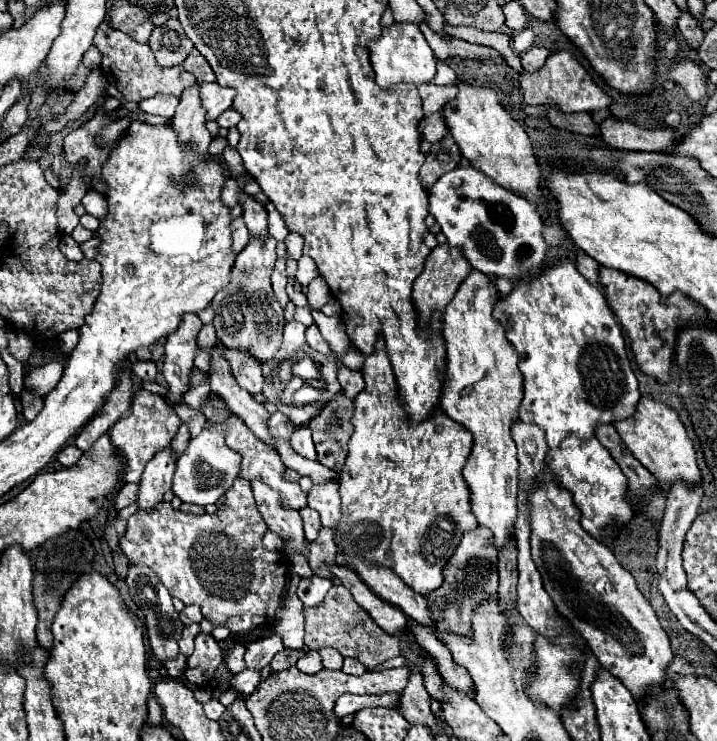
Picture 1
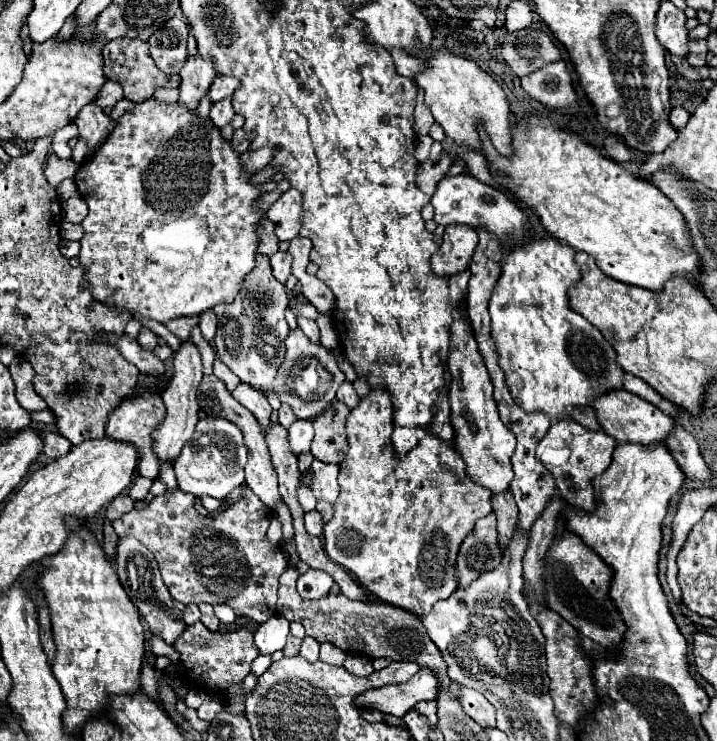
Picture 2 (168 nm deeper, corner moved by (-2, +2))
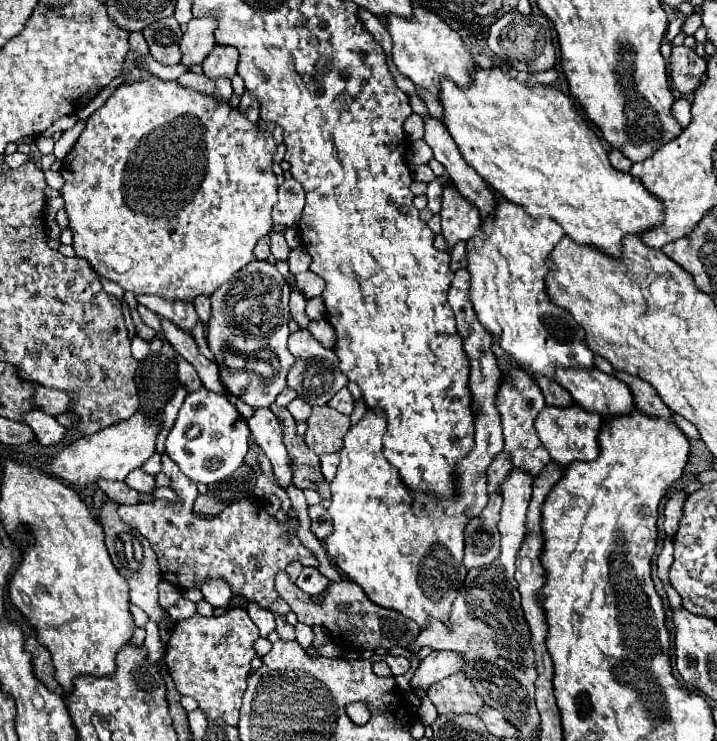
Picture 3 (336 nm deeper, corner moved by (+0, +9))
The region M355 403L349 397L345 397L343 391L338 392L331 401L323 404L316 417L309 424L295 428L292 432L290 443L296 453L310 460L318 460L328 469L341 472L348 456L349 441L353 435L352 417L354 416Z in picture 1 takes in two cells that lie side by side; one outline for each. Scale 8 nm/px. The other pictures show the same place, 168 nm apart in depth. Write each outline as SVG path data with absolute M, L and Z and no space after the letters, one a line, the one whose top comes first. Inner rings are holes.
M341 391L323 404L316 417L307 424L312 433L317 460L328 469L341 472L344 467L353 435L351 419L354 411L354 401Z
M307 425L295 428L295 431L292 432L290 443L296 453L306 457L306 459L317 460L312 433Z

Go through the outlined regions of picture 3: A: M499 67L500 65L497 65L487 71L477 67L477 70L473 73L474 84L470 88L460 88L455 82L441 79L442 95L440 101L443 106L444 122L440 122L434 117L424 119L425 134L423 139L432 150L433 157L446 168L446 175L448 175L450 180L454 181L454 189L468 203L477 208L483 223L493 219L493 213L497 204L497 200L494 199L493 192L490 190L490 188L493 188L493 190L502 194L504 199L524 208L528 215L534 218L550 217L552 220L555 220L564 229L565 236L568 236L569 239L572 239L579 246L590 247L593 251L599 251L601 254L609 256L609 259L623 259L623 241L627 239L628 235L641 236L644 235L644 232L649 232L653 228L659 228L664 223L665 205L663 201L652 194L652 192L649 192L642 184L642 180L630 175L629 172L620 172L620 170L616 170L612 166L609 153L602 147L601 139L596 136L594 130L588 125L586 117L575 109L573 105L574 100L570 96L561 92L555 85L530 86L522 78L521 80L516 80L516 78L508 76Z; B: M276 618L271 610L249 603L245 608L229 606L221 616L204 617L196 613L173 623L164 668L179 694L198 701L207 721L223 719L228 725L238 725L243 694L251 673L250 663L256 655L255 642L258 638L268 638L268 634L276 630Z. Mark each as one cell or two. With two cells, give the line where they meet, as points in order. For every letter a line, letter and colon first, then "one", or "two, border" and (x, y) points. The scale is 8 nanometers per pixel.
A: two, border (443, 122), (460, 155), (490, 187)
B: two, border (247, 607), (247, 614), (261, 637)

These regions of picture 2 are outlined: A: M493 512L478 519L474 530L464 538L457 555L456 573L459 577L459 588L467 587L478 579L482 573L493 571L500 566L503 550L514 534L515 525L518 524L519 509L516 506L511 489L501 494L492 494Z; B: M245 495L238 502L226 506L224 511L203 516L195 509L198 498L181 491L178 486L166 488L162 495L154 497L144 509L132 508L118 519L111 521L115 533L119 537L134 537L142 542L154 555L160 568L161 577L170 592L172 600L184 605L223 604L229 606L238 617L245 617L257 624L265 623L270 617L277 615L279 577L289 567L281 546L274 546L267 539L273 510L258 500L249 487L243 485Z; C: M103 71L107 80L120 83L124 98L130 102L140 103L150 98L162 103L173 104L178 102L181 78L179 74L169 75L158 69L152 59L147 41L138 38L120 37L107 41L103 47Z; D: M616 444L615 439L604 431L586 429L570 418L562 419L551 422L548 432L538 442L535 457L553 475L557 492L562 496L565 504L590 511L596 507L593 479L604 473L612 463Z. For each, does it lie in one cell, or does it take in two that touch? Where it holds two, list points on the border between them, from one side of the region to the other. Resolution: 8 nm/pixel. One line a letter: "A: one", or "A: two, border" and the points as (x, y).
A: two, border (493, 512), (496, 517), (496, 536), (502, 550)
B: one
C: two, border (178, 88), (160, 87), (153, 94), (153, 97)
D: one

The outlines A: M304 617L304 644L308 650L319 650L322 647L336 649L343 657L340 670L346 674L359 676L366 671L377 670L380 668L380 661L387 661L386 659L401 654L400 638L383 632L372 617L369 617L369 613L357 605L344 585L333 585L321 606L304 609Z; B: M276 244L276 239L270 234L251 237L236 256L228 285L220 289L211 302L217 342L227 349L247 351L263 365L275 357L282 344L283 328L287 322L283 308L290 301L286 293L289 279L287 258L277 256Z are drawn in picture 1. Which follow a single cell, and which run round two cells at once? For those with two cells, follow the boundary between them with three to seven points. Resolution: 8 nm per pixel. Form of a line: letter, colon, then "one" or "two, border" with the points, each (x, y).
A: two, border (343, 658), (347, 656), (353, 657), (367, 670)
B: two, border (279, 258), (274, 263), (270, 274), (270, 284), (273, 295), (283, 307)

